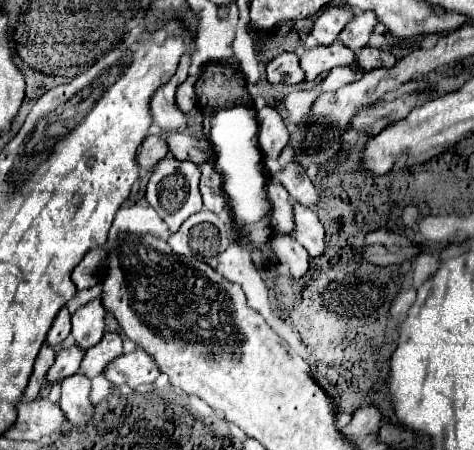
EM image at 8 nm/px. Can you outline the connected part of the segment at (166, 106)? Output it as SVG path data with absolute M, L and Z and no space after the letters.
M183 54L181 62L177 66L177 72L151 98L151 116L153 116L153 122L159 128L163 128L163 132L187 128L187 114L181 114L177 110L177 106L175 106L175 90L177 90L177 86L181 82L187 80L189 66L191 66L191 54Z

